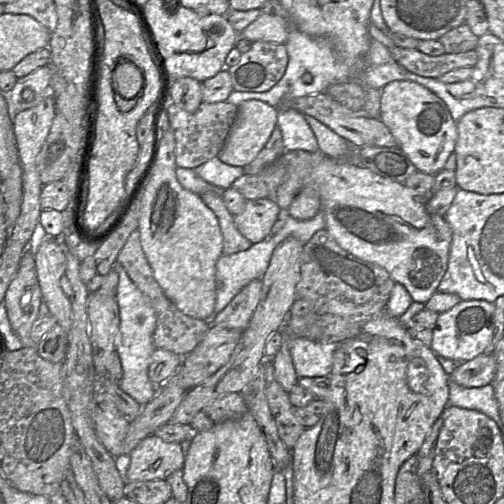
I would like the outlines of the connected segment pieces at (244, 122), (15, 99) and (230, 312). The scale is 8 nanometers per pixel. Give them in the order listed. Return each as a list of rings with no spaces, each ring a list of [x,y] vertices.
[[[257,99],[243,101],[217,155],[219,159],[232,166],[251,163],[270,138],[277,118],[277,108]]]
[[[48,64],[18,78],[13,89],[4,93],[12,120],[17,112],[38,105],[50,93],[52,76],[53,67]]]
[[[262,279],[249,282],[215,318],[213,324],[243,332],[261,298]]]

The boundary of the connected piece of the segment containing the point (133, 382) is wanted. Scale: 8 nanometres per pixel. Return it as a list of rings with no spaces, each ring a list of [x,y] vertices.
[[[117,261],[112,269],[119,274],[115,292],[120,317],[119,329],[115,336],[115,350],[119,355],[123,371],[119,387],[137,403],[145,406],[158,392],[158,387],[148,376],[151,355],[156,349],[153,344],[156,316],[147,298],[130,279],[125,269]]]

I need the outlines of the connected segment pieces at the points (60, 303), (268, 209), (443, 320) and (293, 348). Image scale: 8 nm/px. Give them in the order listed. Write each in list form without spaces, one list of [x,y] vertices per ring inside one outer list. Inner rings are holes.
[[[53,237],[44,239],[34,254],[35,268],[42,300],[48,313],[56,319],[68,334],[71,327],[70,298],[60,286],[60,278],[66,271],[65,244],[58,244]]]
[[[271,198],[246,200],[241,213],[234,215],[239,232],[252,244],[269,237],[281,208]]]
[[[464,300],[438,314],[432,329],[431,349],[437,357],[458,362],[470,361],[483,354],[493,335],[494,304],[485,300]]]
[[[291,336],[288,346],[298,379],[327,377],[332,371],[333,356],[338,345]]]

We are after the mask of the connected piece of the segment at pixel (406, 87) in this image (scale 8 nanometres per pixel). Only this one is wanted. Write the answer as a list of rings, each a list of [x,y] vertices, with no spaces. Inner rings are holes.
[[[391,81],[380,90],[379,118],[417,171],[436,175],[444,169],[449,155],[454,152],[457,126],[446,104],[433,92],[417,82]]]

